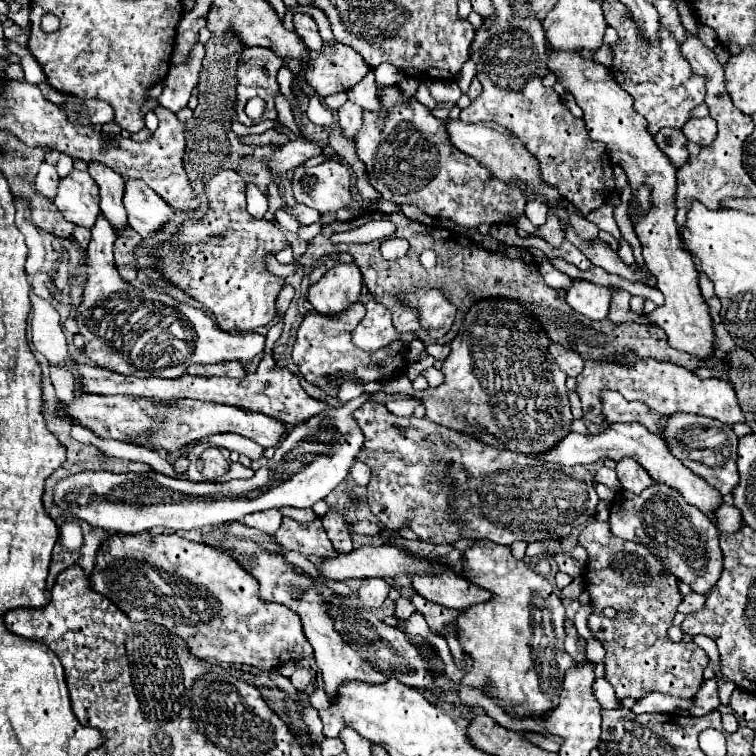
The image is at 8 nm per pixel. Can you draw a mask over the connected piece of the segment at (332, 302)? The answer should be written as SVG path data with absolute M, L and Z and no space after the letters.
M336 263L320 281L310 285L308 301L322 315L336 315L358 301L362 291L362 273L356 263Z

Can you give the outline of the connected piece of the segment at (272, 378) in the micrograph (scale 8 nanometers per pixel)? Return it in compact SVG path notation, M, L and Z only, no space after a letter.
M268 345L264 351L264 357L256 369L256 373L248 373L242 379L228 379L228 377L198 377L198 375L182 375L176 379L162 379L162 377L134 377L134 375L120 375L110 373L98 367L78 365L78 371L82 375L82 391L84 393L98 393L98 395L134 395L134 397L146 397L156 401L176 401L176 399L200 399L210 403L224 403L224 405L236 405L244 407L248 411L260 411L264 415L270 415L278 421L298 425L300 421L310 419L312 415L318 415L322 411L328 411L328 405L322 401L316 401L306 395L306 391L300 387L298 377L290 373L286 367L276 367L272 359L272 347Z

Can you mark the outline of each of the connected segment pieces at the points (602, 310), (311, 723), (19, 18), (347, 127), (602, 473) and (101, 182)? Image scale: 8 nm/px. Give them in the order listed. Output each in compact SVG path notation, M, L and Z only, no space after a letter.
M574 281L568 289L566 301L570 307L588 319L606 319L610 307L610 291L608 287L590 283L590 281Z
M312 706L300 707L300 711L302 711L304 723L306 723L309 729L312 745L319 746L325 739L325 736L323 735L323 724L318 715L318 711Z
M22 5L16 13L10 11L10 13L8 13L8 19L12 19L14 23L18 23L22 29L28 29L28 13L30 13L30 11L28 11L28 5Z
M346 101L340 109L338 109L338 123L342 127L342 133L346 139L356 139L356 133L360 131L360 125L364 123L362 119L362 107L354 105L352 101Z
M600 467L598 473L596 473L596 481L598 481L598 483L604 483L604 485L610 487L612 491L618 491L618 489L620 489L620 483L618 483L618 477L616 477L616 471L614 471L614 469Z
M88 163L88 173L100 187L100 209L102 215L112 223L114 229L122 229L126 221L126 209L122 205L124 179L108 169L104 163Z

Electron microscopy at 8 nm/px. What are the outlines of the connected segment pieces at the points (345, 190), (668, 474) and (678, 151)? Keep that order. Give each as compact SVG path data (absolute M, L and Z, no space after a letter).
M324 161L316 167L300 165L292 177L292 191L298 203L318 213L334 213L342 207L362 207L362 203L350 197L350 173L340 161Z
M616 423L616 425L608 425L604 431L600 433L586 433L586 435L580 435L580 433L568 433L560 443L556 443L552 449L544 451L544 453L538 453L534 455L536 459L542 459L542 461L552 461L552 463L560 463L560 465L588 465L588 463L594 463L594 461L600 461L600 459L614 459L614 461L620 461L622 457L632 457L634 461L638 461L648 473L652 479L656 481L662 481L666 485L670 485L672 489L680 491L682 497L696 505L702 513L706 513L708 517L712 513L716 513L716 505L720 505L720 501L724 501L724 497L718 493L718 489L712 489L712 485L708 485L708 481L704 481L700 475L692 473L686 465L682 465L680 459L676 459L664 439L660 435L654 435L654 433L648 433L648 429L644 429L644 425L630 425L630 423Z
M664 127L654 135L656 145L662 149L662 153L668 155L668 159L680 167L688 161L688 149L686 149L686 137L680 129Z

